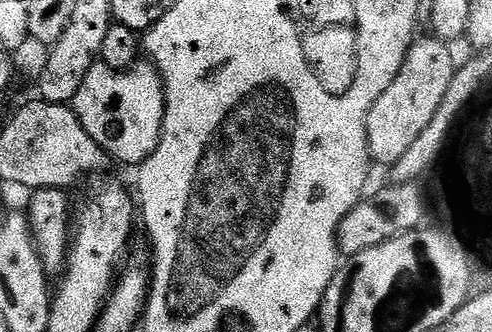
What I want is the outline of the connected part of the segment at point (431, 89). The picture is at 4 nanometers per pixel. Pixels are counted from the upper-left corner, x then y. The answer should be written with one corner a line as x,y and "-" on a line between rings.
433,35
425,36
419,36
410,46
396,79
392,79
392,87
376,99
368,115
368,147
377,164
378,161
386,167
396,164
400,155
404,155
404,151
408,151
413,141
423,133
424,127
432,123
432,115
440,111
440,103
444,103
444,95
448,95
448,87
456,72
451,46

